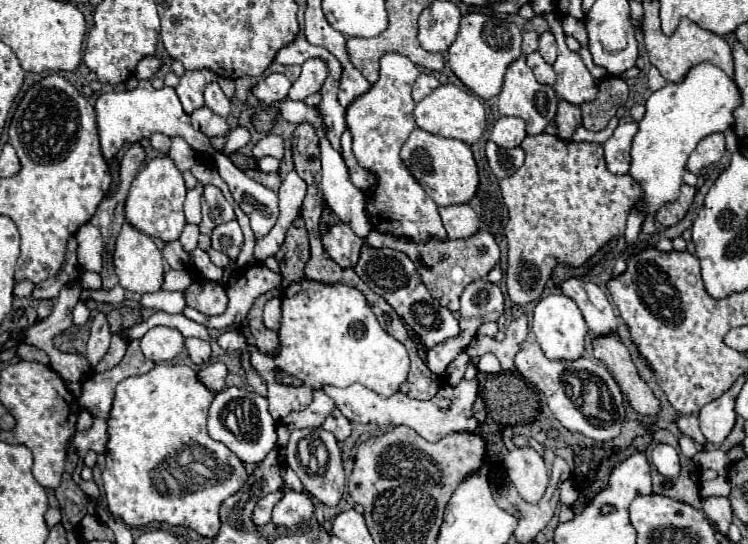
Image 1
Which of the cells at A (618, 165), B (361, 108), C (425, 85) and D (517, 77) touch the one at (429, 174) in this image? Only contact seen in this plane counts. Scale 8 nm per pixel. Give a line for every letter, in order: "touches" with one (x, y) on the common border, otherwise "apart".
A: apart
B: touches (412, 174)
C: apart
D: apart

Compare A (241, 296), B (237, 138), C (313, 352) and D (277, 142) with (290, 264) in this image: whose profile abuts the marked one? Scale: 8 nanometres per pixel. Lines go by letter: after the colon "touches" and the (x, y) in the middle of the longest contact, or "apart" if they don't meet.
A: touches (281, 279)
B: apart
C: touches (293, 282)
D: apart

